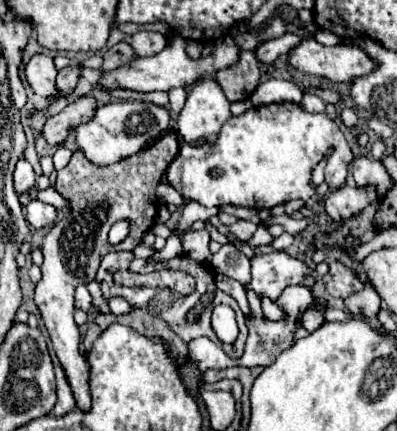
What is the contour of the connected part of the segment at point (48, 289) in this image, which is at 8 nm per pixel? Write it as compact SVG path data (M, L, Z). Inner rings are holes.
M166 133L156 145L126 157L114 165L98 167L90 163L84 153L76 151L70 163L58 171L56 191L70 203L70 217L60 219L52 225L52 229L44 235L42 241L42 279L36 283L34 301L42 313L50 339L54 343L54 351L66 371L68 383L72 385L76 405L82 411L90 409L90 391L88 391L88 361L80 353L80 331L74 321L74 289L80 283L88 283L94 279L100 261L110 251L132 251L142 243L144 233L154 225L156 211L158 211L158 197L156 187L166 173L168 165L178 153L178 135ZM116 219L130 219L132 231L120 245L108 243L108 229Z

